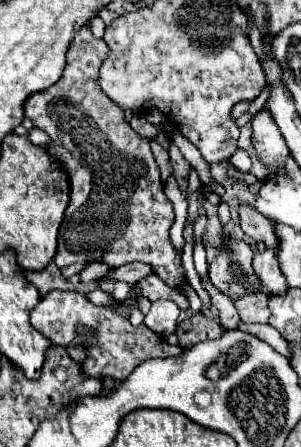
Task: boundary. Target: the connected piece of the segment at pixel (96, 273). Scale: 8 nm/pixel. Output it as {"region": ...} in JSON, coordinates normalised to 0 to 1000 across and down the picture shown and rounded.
{"region":[[[306,586],[306,591],[292,591],[292,595],[272,600],[272,609],[266,609],[266,626],[272,626],[272,631],[332,626],[352,609],[359,609],[359,595],[352,595],[346,586]]]}

